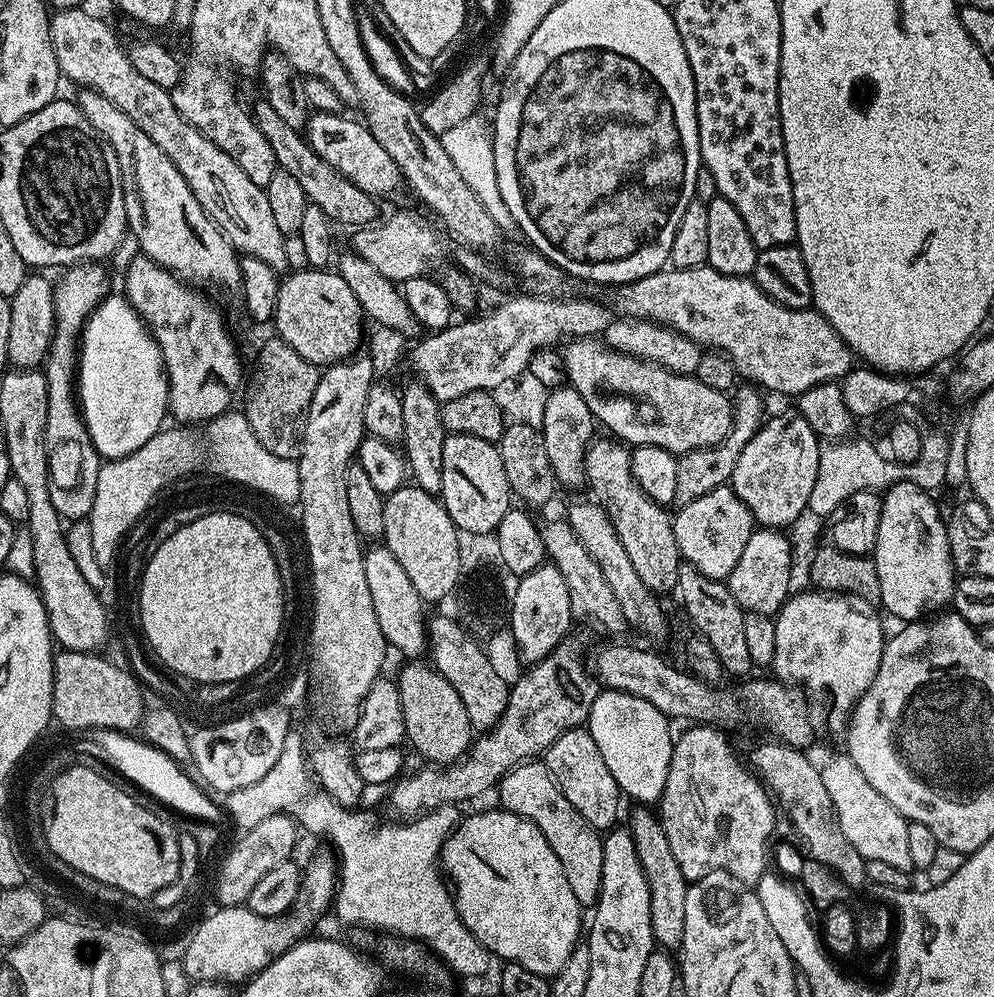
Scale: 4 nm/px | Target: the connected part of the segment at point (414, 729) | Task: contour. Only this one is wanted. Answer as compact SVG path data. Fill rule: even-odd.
M408 662L395 677L396 689L402 698L402 718L404 719L404 735L407 743L412 743L427 763L432 766L447 766L457 763L472 747L474 729L466 714L466 706L462 706L462 698L458 698L458 690L442 678L428 662Z

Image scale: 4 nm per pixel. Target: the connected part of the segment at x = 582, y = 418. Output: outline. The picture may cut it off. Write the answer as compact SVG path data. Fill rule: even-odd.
M570 386L553 388L546 398L544 423L539 425L542 438L546 442L546 458L550 458L550 466L554 470L557 481L568 488L584 488L584 463L588 446L597 435L598 421L592 415L590 406L582 399L582 394Z

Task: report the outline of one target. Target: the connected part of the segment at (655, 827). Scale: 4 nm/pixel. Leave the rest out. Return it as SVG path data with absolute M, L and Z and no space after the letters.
M633 807L632 817L626 821L626 827L632 833L634 846L638 850L638 860L642 862L642 870L646 874L646 880L650 886L650 912L652 922L652 938L657 945L668 950L679 949L682 942L682 934L686 930L686 890L690 881L682 874L674 853L670 850L670 842L666 842L666 830L660 824L660 817L651 807Z

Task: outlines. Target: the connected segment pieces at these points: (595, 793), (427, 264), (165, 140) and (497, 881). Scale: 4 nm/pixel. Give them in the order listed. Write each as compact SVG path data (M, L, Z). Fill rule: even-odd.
M587 727L566 730L558 742L544 751L542 762L550 770L558 790L566 794L566 802L570 802L570 806L574 806L574 810L578 810L578 814L590 822L590 826L597 830L608 830L619 821L616 819L620 816L622 793Z
M396 212L389 220L381 219L371 226L365 226L355 233L354 251L366 258L370 266L378 266L378 271L393 282L431 273L431 268L439 269L445 263L444 240L440 237L441 229L427 215L424 216L416 212Z
M83 7L62 8L53 11L50 16L50 38L54 46L56 61L60 67L61 77L65 81L73 80L84 90L102 94L102 98L110 98L118 110L130 114L134 122L178 166L178 174L186 178L194 198L206 210L206 214L214 221L231 242L237 253L262 258L266 266L270 266L277 274L289 271L286 262L286 246L282 230L278 230L270 211L270 198L266 198L260 188L246 174L242 174L242 166L226 154L226 150L218 150L210 138L206 138L178 110L174 110L172 93L162 86L154 86L154 82L142 78L138 70L130 62L125 45L120 45L116 32L104 20L99 20L92 12L84 12Z
M503 810L495 811L465 815L452 829L452 835L444 839L440 864L447 879L454 885L456 912L460 921L493 957L500 959L501 956L501 961L521 964L526 966L526 970L534 970L534 974L551 978L558 974L558 970L562 970L562 966L566 966L566 958L570 958L570 954L581 943L582 906L578 898L574 898L574 890L570 890L566 874L562 874L562 862L558 862L558 854L550 850L546 834L542 834L542 830L538 830L538 826L534 826L534 822L530 822L525 816ZM475 892L492 893L489 896L472 896Z

